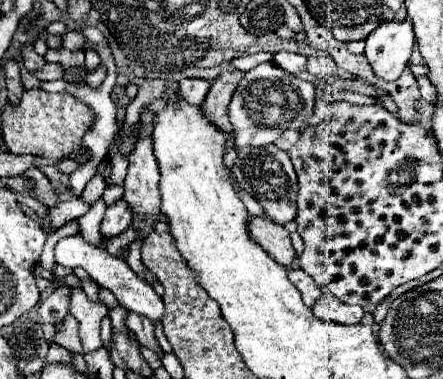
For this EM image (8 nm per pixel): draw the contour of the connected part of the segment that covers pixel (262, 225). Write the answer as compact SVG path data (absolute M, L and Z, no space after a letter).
M251 218L249 232L251 232L251 238L259 246L263 246L281 266L289 268L295 262L295 250L291 246L289 232L283 226L267 218Z

